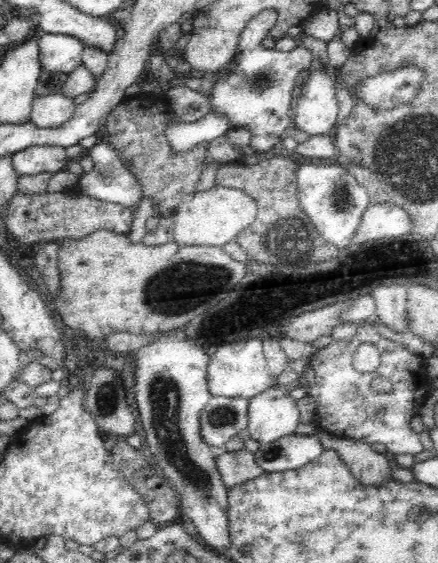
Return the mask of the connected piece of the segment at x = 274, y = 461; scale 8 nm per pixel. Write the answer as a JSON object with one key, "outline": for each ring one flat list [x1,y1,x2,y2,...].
{"outline":[[293,434,261,445,254,456,256,465,264,472,279,473,298,470,321,454,324,454,324,449,317,435]]}

